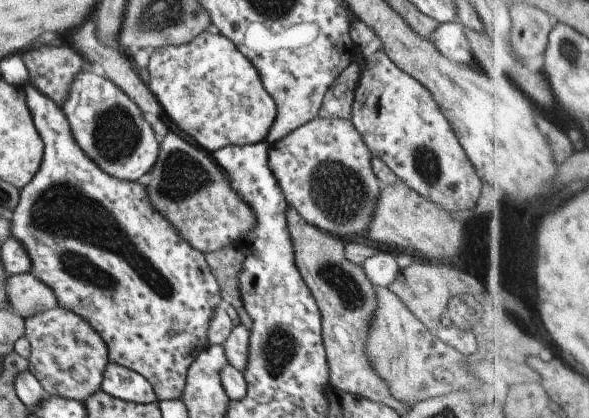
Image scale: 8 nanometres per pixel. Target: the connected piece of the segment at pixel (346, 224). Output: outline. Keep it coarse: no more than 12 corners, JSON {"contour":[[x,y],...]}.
{"contour":[[318,116],[269,145],[285,202],[343,242],[381,186],[350,119]]}

